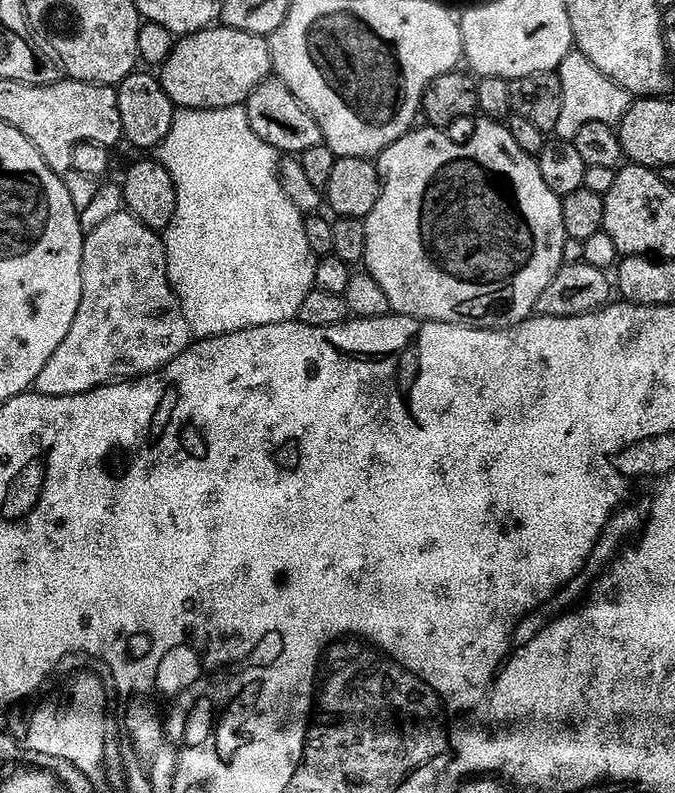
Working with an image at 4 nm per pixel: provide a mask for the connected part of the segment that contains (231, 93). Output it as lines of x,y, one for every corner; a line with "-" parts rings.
223,26
177,39
162,65
165,94
180,110
215,112
232,110
235,104
243,105
248,95
265,83
266,64
260,61
261,45
259,48
256,44
259,43
253,37

